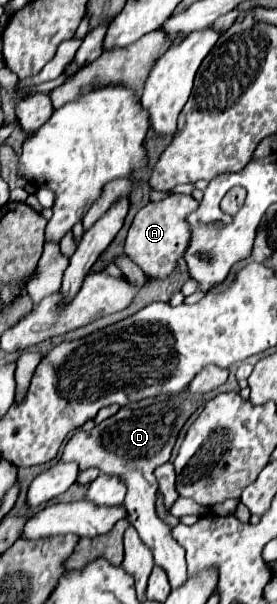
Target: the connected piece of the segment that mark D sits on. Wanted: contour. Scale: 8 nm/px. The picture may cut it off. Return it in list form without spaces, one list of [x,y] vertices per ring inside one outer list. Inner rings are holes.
[[[183,394],[173,396],[169,400],[155,402],[147,408],[129,410],[121,408],[115,416],[103,420],[99,426],[95,426],[91,432],[75,432],[75,436],[67,442],[63,450],[63,460],[75,460],[79,462],[81,470],[97,466],[101,472],[117,474],[127,482],[127,512],[129,520],[139,532],[141,540],[151,548],[155,556],[155,564],[161,566],[173,588],[181,586],[187,580],[187,564],[185,564],[185,552],[177,544],[177,540],[171,536],[171,528],[165,520],[157,516],[155,502],[157,502],[157,480],[153,476],[153,470],[165,462],[169,462],[175,440],[189,420],[189,416],[207,402],[205,400],[191,400]]]

